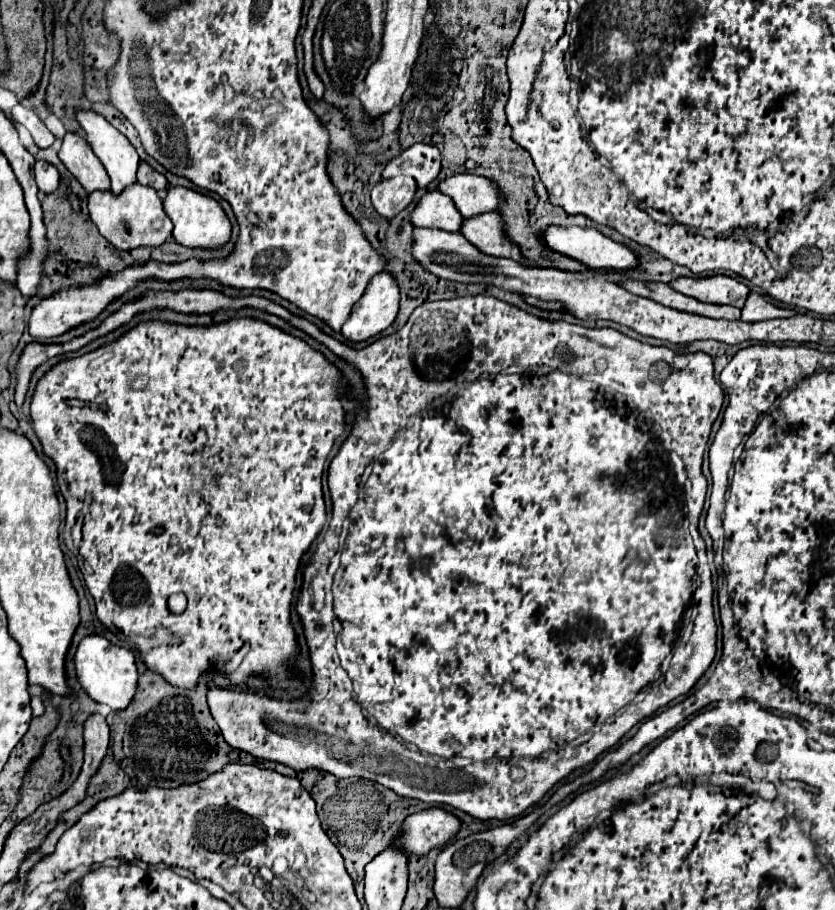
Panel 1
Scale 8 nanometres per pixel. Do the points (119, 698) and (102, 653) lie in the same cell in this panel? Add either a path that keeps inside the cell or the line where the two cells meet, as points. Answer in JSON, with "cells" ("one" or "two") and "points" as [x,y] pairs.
{"cells":"one","points":[[108,676]]}

